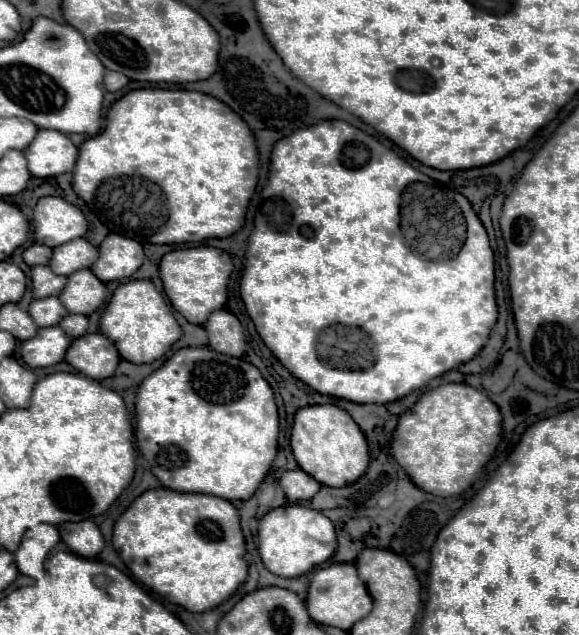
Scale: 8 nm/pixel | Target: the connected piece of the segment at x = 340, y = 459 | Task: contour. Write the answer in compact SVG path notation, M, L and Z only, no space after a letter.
M334 404L324 406L304 406L294 414L294 426L290 436L292 454L302 470L310 474L314 480L326 486L346 486L356 482L368 468L368 444L358 428L358 424L350 418L348 412Z

